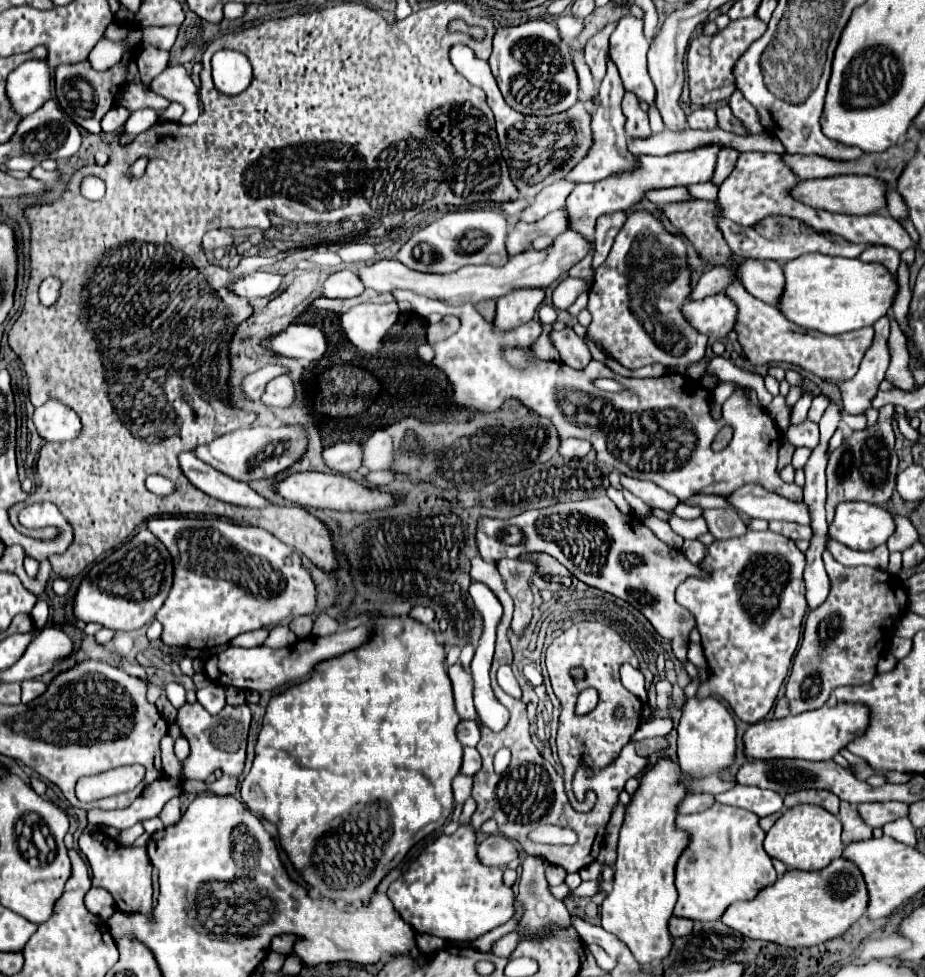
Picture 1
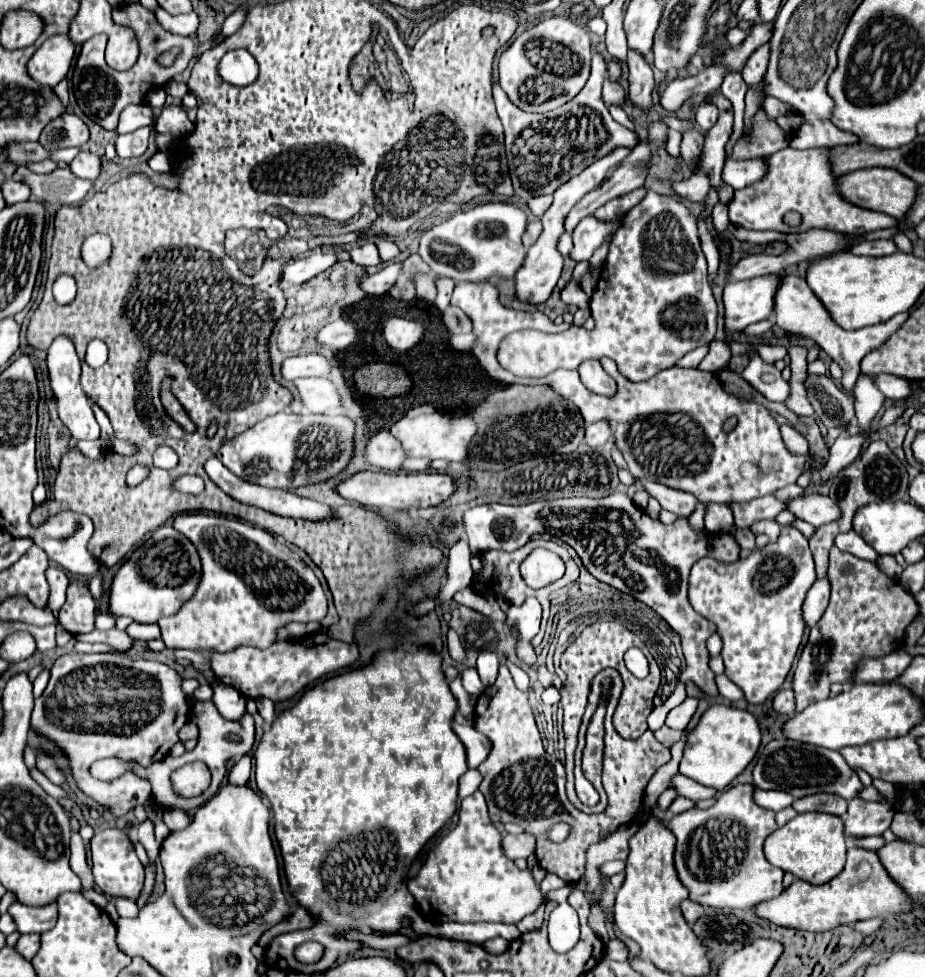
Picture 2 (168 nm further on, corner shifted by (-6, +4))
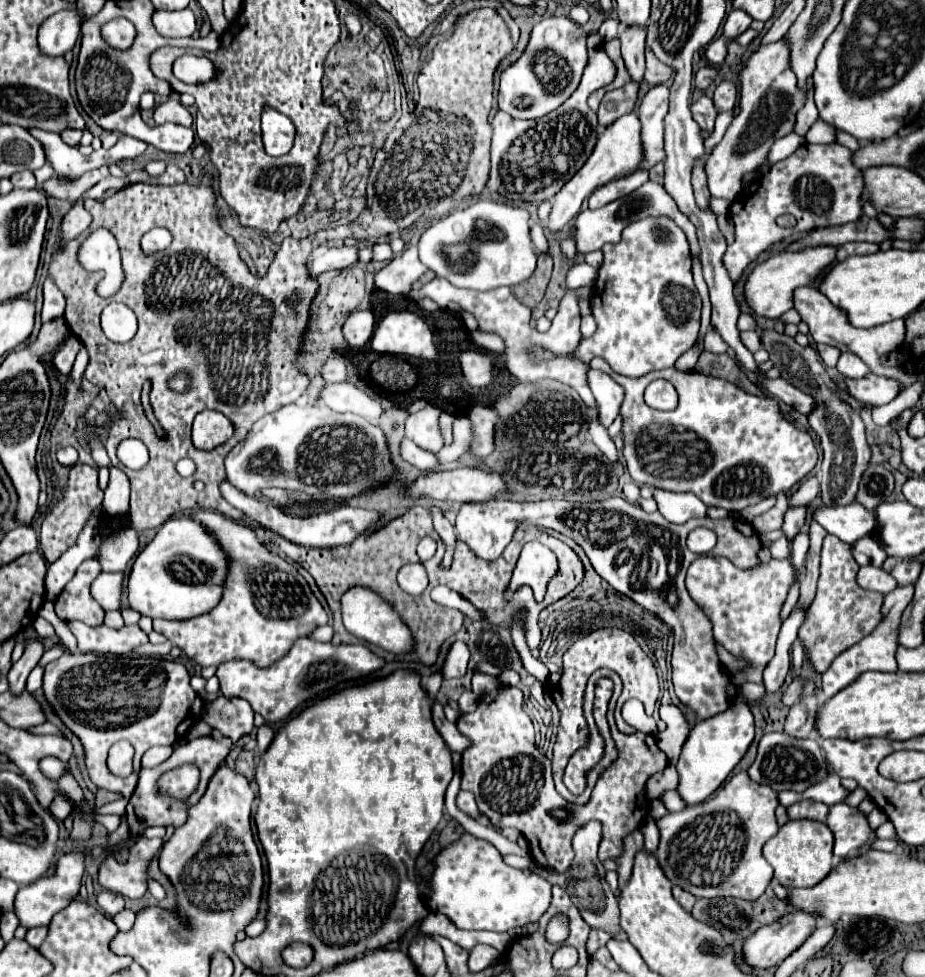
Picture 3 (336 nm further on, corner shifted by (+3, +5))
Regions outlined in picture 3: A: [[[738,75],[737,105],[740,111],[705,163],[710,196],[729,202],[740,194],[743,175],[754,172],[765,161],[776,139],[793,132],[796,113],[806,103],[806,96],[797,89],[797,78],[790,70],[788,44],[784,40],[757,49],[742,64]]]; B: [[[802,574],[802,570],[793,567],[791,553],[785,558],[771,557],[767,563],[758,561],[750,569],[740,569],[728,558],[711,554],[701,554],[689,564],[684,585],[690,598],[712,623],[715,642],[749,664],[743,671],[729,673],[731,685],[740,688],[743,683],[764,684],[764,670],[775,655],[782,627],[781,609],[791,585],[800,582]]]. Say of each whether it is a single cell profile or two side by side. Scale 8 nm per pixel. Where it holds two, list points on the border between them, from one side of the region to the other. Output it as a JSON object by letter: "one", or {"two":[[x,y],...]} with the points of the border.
{"A":"one","B":"one"}

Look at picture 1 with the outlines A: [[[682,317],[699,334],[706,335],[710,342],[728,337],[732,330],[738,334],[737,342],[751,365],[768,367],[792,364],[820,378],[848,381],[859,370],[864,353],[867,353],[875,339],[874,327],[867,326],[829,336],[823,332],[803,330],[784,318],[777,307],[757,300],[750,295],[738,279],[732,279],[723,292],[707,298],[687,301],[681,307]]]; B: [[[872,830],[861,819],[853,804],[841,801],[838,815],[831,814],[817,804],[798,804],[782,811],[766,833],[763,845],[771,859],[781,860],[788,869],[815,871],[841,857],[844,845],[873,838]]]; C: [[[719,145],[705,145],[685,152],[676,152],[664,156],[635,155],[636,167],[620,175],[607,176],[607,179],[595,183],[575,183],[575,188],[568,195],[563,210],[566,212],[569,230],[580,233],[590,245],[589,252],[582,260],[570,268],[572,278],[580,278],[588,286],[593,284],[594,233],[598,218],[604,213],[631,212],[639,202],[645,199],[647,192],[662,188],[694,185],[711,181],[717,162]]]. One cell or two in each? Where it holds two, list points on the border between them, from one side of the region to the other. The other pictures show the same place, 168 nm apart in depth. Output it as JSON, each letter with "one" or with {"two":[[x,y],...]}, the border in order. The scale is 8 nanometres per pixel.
{"A":{"two":[[723,292],[736,309],[733,329]]},"B":{"two":[[838,815],[842,825],[840,838],[844,844]]},"C":"one"}

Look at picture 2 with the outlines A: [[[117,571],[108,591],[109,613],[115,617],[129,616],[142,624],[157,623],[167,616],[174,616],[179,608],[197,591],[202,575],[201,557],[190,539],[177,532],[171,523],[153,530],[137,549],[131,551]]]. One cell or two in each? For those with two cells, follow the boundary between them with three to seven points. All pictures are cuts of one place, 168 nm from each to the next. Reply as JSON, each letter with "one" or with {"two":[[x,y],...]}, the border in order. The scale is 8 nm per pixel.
{"A":"one"}

